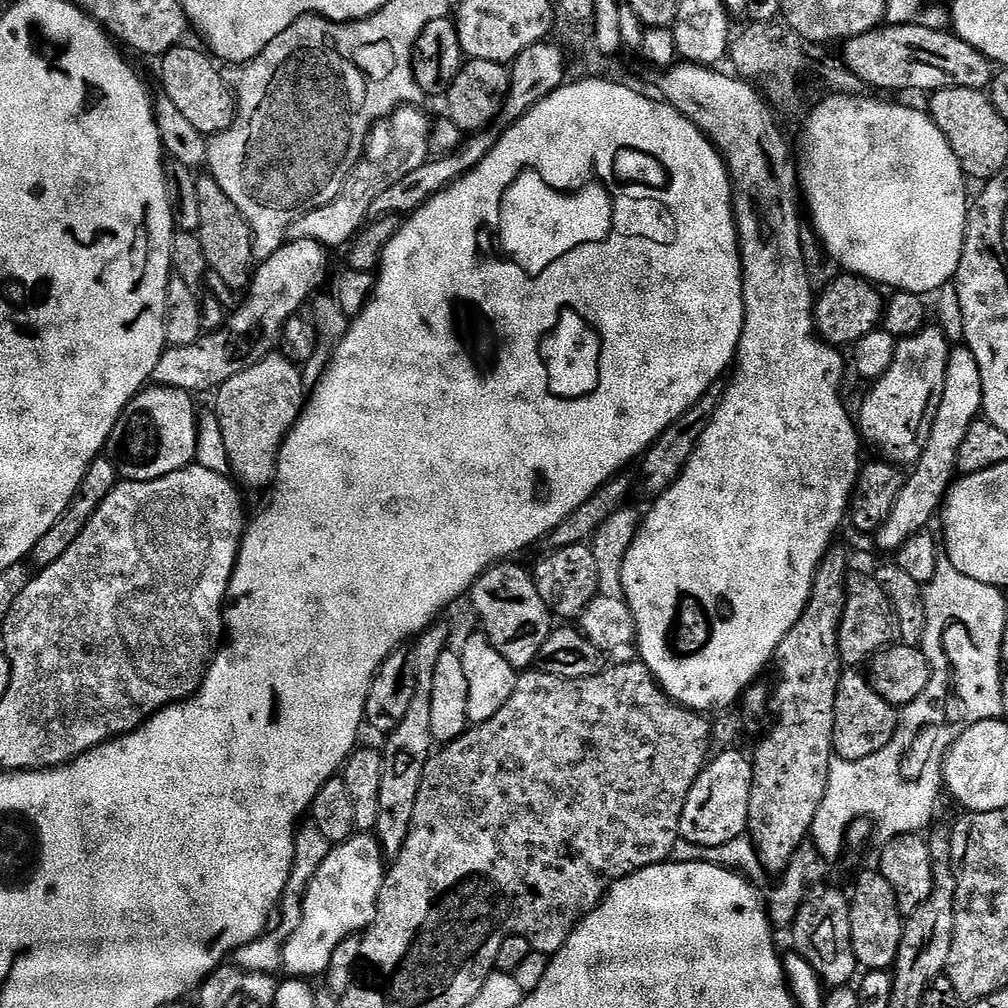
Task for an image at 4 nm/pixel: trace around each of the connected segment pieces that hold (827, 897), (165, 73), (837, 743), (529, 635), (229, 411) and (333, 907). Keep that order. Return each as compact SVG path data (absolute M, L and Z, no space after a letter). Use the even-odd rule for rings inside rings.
M813 887L790 924L792 940L796 943L793 944L795 951L800 952L802 958L806 958L810 966L814 966L814 970L818 970L829 989L851 985L858 976L858 965L850 934L851 909L849 897L845 893L843 896L836 888Z
M181 46L172 48L159 57L160 84L163 95L168 96L202 134L209 138L224 132L236 120L236 97L229 81L219 72L217 61L207 51Z
M845 667L838 682L838 698L834 710L834 738L832 746L837 757L860 760L877 754L886 746L900 725L897 705L886 702L871 680L859 667Z
M501 562L487 568L478 579L472 583L470 601L480 615L483 635L517 670L528 670L539 661L540 651L546 643L546 638L554 630L554 614L542 602L542 594L538 594L536 577L516 562Z
M283 354L267 356L258 366L250 366L250 370L242 370L242 374L234 374L215 393L214 410L218 414L218 422L222 422L222 435L226 441L226 454L230 454L230 472L241 485L248 488L271 489L276 479L276 467L280 457L280 448L284 439L295 426L296 419L304 410L306 389L303 374L294 361Z
M372 834L351 836L345 844L337 844L329 851L326 862L318 866L318 874L307 881L308 893L302 896L302 911L299 913L300 925L292 932L289 940L282 944L284 952L284 968L289 977L313 978L323 977L330 966L330 958L334 958L334 950L348 936L363 933L376 918L378 894L382 890L382 882L386 875L386 860L380 841Z

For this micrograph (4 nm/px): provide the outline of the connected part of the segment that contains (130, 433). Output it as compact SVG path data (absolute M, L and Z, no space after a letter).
M148 386L137 392L135 398L126 406L126 410L122 410L106 445L107 455L116 464L117 473L124 480L150 482L166 474L174 474L195 461L198 442L196 429L198 407L196 408L192 400L195 400L193 393L183 392L177 388Z

